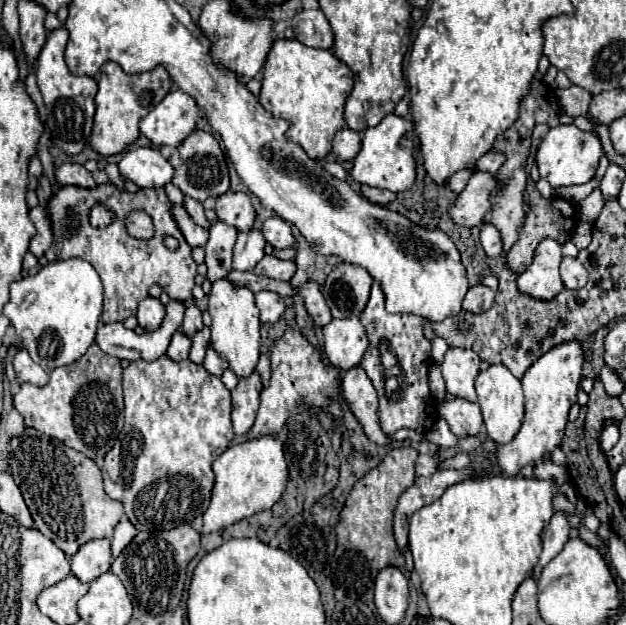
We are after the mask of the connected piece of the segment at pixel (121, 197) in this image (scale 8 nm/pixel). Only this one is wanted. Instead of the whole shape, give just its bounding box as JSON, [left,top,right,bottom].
[46,185,198,323]

